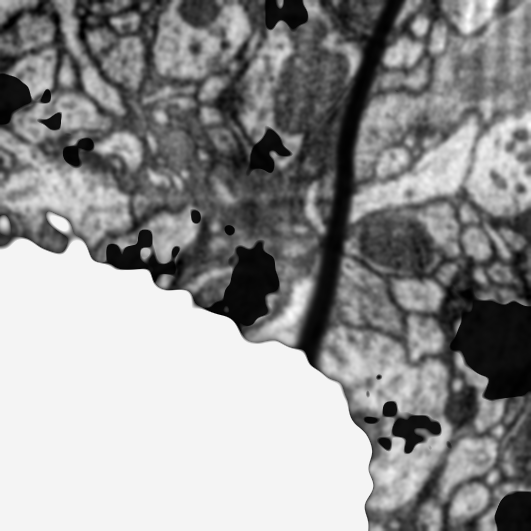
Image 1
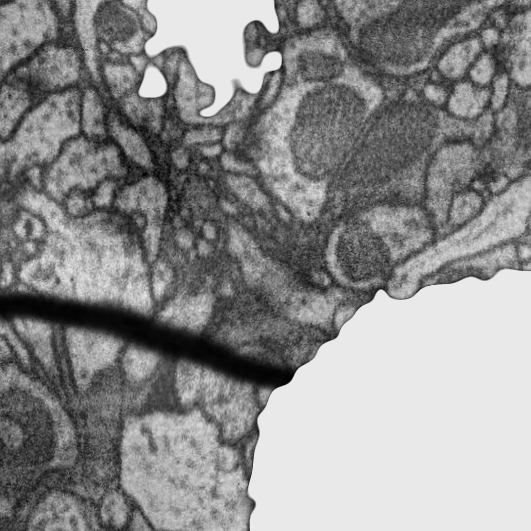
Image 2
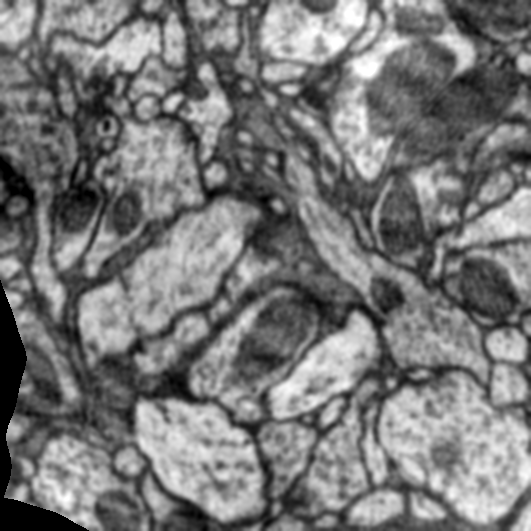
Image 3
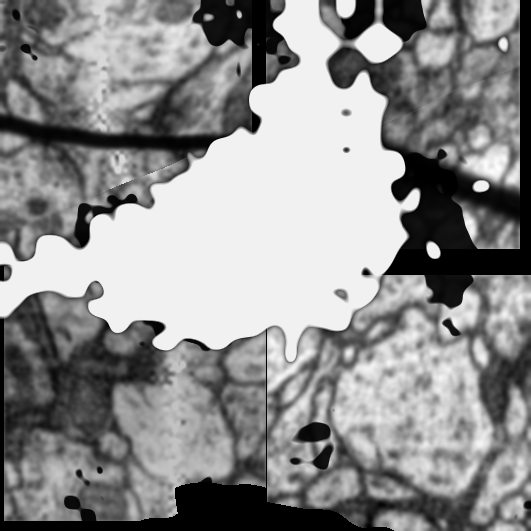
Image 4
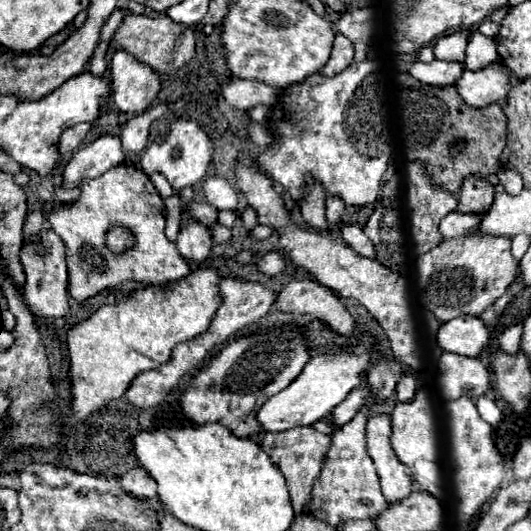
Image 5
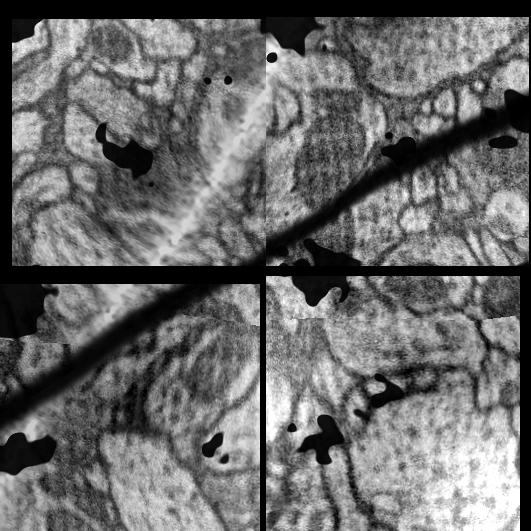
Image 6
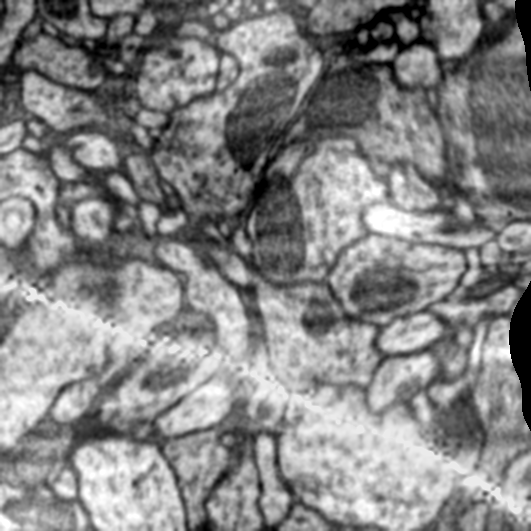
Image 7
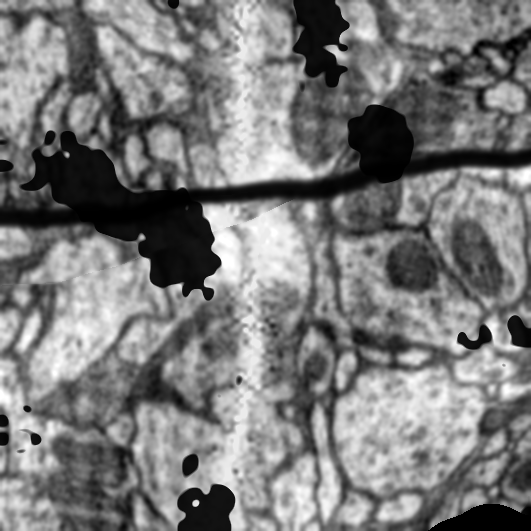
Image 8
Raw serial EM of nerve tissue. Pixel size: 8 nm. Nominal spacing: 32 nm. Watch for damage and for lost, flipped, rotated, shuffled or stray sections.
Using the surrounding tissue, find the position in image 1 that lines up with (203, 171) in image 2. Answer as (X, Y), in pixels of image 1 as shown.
(182, 123)

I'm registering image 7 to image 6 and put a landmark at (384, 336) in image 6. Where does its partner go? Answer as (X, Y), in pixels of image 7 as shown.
(303, 354)

